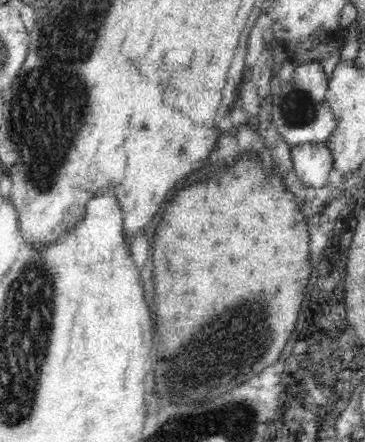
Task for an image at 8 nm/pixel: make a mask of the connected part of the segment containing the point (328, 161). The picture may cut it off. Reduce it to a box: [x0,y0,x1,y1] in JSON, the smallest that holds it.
[292,144,333,189]

